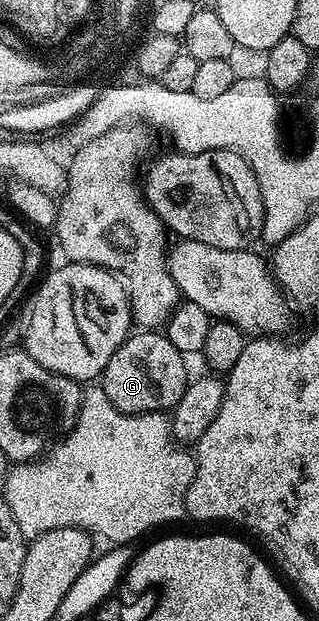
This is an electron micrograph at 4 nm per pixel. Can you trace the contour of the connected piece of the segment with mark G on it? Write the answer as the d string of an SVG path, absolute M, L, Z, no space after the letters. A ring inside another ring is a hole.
M154 329L136 331L129 334L110 357L101 375L100 386L111 404L121 412L140 414L170 411L180 403L190 382L186 363L188 363L187 358L171 345L167 334Z

